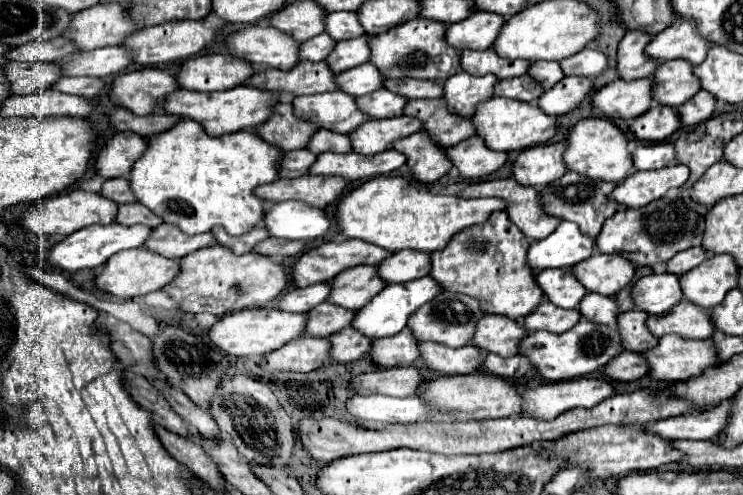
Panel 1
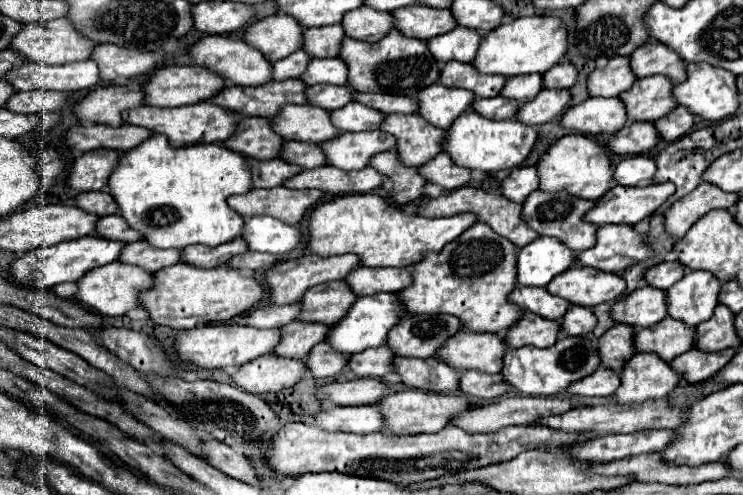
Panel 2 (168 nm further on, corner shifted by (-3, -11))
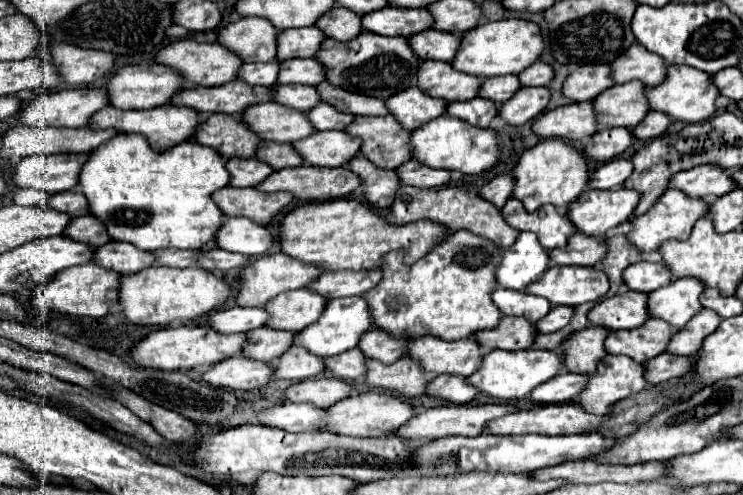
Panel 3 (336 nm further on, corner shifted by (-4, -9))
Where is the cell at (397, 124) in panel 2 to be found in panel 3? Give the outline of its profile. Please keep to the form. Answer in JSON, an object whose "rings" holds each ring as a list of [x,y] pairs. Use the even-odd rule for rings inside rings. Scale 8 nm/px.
{"rings":[[[392,114],[358,116],[356,122],[352,122],[350,134],[364,138],[362,154],[376,162],[376,166],[396,170],[396,166],[412,160],[412,132],[402,128],[402,124]]]}

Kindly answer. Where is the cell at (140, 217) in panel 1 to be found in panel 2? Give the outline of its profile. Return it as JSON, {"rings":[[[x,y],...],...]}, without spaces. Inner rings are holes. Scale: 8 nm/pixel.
{"rings":[[[117,214],[99,218],[97,224],[95,224],[95,234],[101,236],[101,238],[107,238],[107,240],[123,240],[123,242],[141,240],[141,234],[131,230],[127,226],[127,222],[121,216],[117,216]]]}

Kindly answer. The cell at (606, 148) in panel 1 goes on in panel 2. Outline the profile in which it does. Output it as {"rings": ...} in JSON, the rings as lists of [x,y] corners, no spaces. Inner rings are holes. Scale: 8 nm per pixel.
{"rings":[[[567,134],[543,152],[535,164],[539,172],[539,190],[543,192],[559,192],[565,190],[573,196],[585,200],[599,200],[603,192],[607,192],[613,184],[613,170],[609,162],[609,154],[593,142],[589,136],[583,134]]]}

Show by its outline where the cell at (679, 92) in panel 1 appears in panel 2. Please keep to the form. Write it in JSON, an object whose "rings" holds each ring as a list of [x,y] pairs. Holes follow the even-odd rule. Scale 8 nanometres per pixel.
{"rings":[[[649,76],[635,80],[635,84],[627,92],[619,94],[627,108],[629,122],[655,122],[661,116],[669,114],[675,108],[671,88],[673,84],[665,76]]]}

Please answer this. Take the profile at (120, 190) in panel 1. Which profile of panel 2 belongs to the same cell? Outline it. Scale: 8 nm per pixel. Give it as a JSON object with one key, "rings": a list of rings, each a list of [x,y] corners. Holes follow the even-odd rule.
{"rings":[[[81,192],[75,194],[75,206],[81,210],[87,210],[95,216],[107,216],[117,212],[115,200],[107,192]]]}

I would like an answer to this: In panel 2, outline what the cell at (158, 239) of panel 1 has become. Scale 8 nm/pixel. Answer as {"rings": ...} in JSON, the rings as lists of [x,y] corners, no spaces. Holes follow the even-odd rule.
{"rings":[[[145,240],[131,242],[127,248],[123,248],[123,256],[119,256],[119,262],[139,266],[147,272],[157,272],[161,268],[173,266],[179,262],[179,250],[159,250],[149,246]]]}

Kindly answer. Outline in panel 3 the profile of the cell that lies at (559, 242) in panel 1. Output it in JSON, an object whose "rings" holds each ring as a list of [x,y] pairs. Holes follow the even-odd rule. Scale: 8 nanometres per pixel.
{"rings":[[[520,232],[516,242],[504,250],[504,258],[496,272],[496,282],[504,288],[524,290],[528,284],[538,282],[550,268],[548,252],[532,232]]]}

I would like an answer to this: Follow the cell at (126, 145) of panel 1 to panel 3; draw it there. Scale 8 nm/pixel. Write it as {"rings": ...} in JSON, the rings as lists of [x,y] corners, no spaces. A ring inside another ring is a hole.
{"rings":[[[52,154],[28,156],[14,166],[14,184],[36,188],[46,194],[66,192],[78,186],[80,170],[90,154]]]}

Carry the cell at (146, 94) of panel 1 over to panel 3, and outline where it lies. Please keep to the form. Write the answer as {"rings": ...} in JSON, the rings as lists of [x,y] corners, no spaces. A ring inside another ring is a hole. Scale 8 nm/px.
{"rings":[[[66,88],[66,90],[52,92],[52,94],[50,92],[40,94],[38,98],[34,98],[30,106],[22,110],[20,122],[28,126],[38,126],[38,128],[44,128],[44,126],[80,128],[80,126],[88,126],[92,116],[108,104],[110,104],[110,96],[102,88]]]}

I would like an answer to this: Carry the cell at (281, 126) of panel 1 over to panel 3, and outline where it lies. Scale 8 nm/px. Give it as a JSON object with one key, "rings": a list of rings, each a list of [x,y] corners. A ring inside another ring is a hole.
{"rings":[[[212,114],[196,130],[194,138],[214,148],[222,158],[254,158],[256,148],[260,144],[260,136],[254,134],[250,126],[246,126],[238,116],[228,114]]]}

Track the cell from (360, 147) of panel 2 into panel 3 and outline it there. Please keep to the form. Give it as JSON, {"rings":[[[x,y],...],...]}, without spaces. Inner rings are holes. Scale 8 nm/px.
{"rings":[[[316,132],[310,138],[304,138],[298,144],[292,144],[300,156],[306,158],[306,164],[312,166],[348,166],[348,162],[360,152],[360,138],[348,132]]]}

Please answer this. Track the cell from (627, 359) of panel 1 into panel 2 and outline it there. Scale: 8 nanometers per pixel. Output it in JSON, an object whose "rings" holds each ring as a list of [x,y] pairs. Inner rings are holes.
{"rings":[[[597,368],[587,380],[579,380],[579,384],[571,384],[567,394],[571,396],[611,396],[619,386],[619,374],[607,368]]]}

